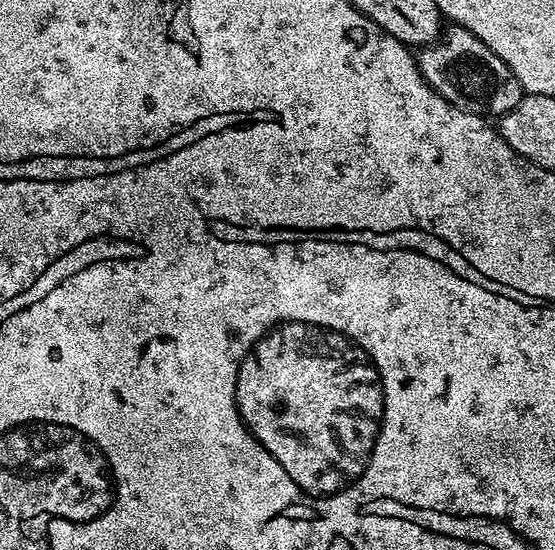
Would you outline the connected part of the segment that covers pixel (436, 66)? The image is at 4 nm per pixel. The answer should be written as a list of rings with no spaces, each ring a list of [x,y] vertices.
[[[456,25],[446,26],[441,38],[420,52],[419,66],[423,77],[431,85],[431,89],[439,93],[439,97],[443,97],[451,105],[461,107],[464,111],[474,111],[482,117],[506,115],[508,111],[515,109],[515,105],[519,105],[523,94],[511,69],[507,69],[507,65],[503,65],[503,61],[499,61],[499,57],[495,57],[495,53],[491,53],[491,49],[487,49],[487,45],[479,41],[479,37],[475,37],[475,33]]]

